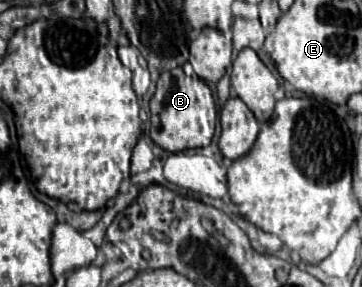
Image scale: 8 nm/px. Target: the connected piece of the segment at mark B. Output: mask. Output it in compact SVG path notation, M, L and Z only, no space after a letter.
M181 67L161 73L157 91L151 97L151 139L165 151L185 151L207 147L215 133L217 109L207 83L193 74L187 77Z

